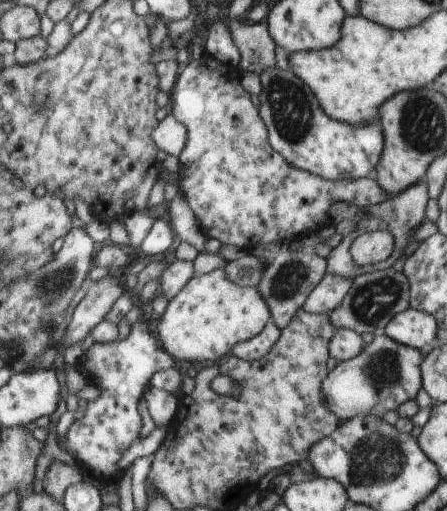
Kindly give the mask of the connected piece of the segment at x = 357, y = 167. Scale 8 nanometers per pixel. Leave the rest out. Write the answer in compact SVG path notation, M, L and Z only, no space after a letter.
M290 69L263 70L260 81L263 87L258 95L260 113L271 131L269 142L292 166L333 181L357 180L371 175L383 152L382 125L377 117L359 126L329 118L308 83Z

